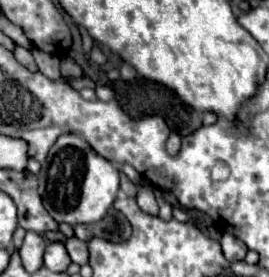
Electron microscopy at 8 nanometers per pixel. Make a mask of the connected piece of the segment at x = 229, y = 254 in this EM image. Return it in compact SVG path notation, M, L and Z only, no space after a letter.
M230 233L222 235L220 245L222 245L222 253L224 253L224 257L228 261L242 261L246 257L248 247L240 239L236 239L234 235L230 235Z

